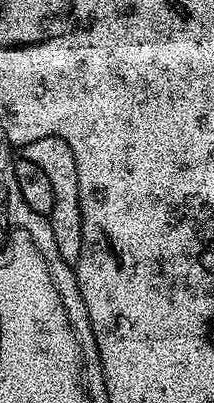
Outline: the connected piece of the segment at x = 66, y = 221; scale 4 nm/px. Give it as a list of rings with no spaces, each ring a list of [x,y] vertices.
[[[57,136],[41,137],[21,148],[21,154],[31,164],[37,166],[47,178],[51,190],[51,212],[49,219],[58,245],[61,258],[74,265],[80,258],[83,243],[83,199],[80,196],[80,184],[77,180],[77,164],[69,144]]]

